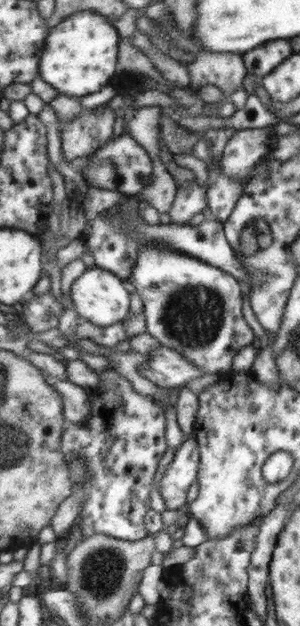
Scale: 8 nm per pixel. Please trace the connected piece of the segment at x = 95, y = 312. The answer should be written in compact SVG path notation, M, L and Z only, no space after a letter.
M97 266L87 269L86 273L72 284L72 300L76 310L83 319L100 327L121 323L129 316L131 293L127 281Z

